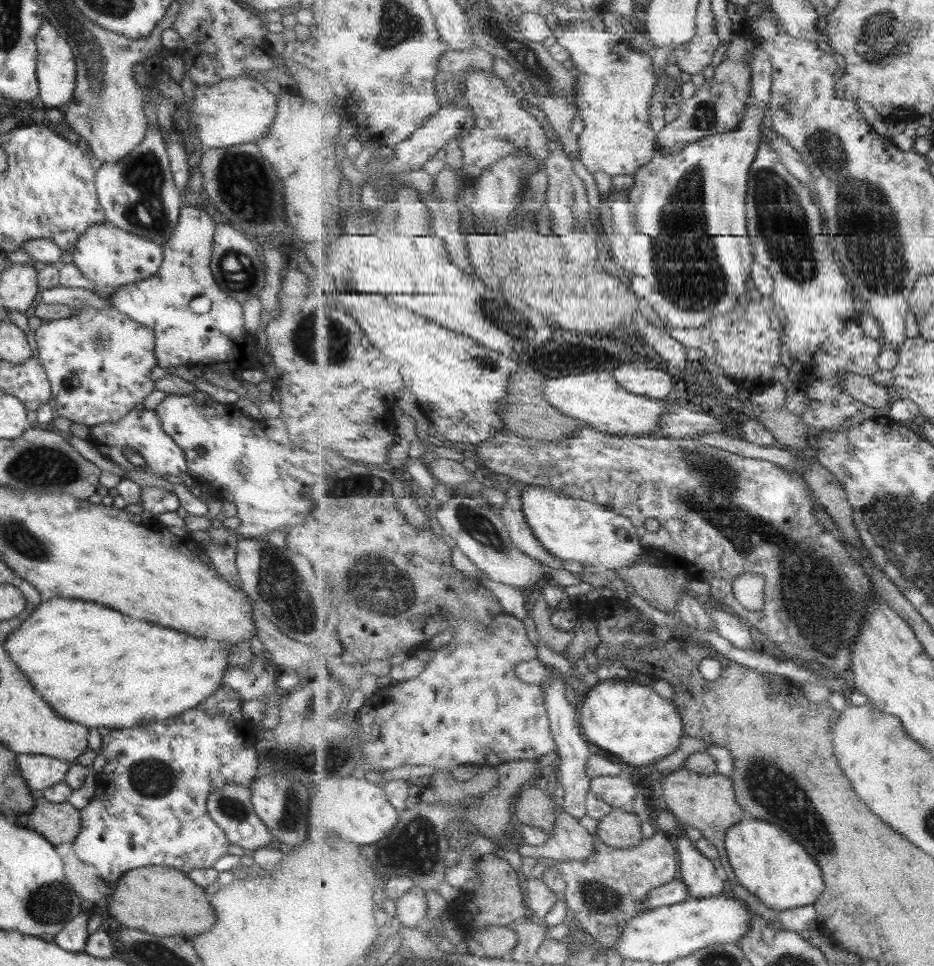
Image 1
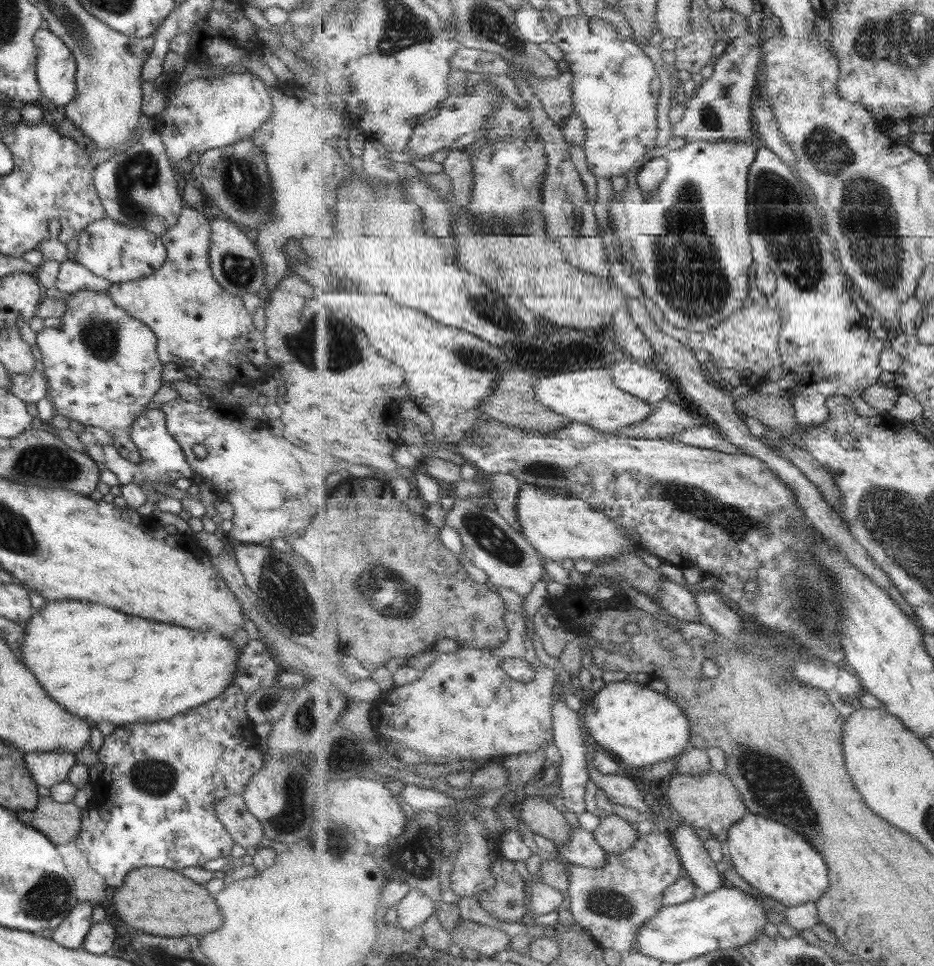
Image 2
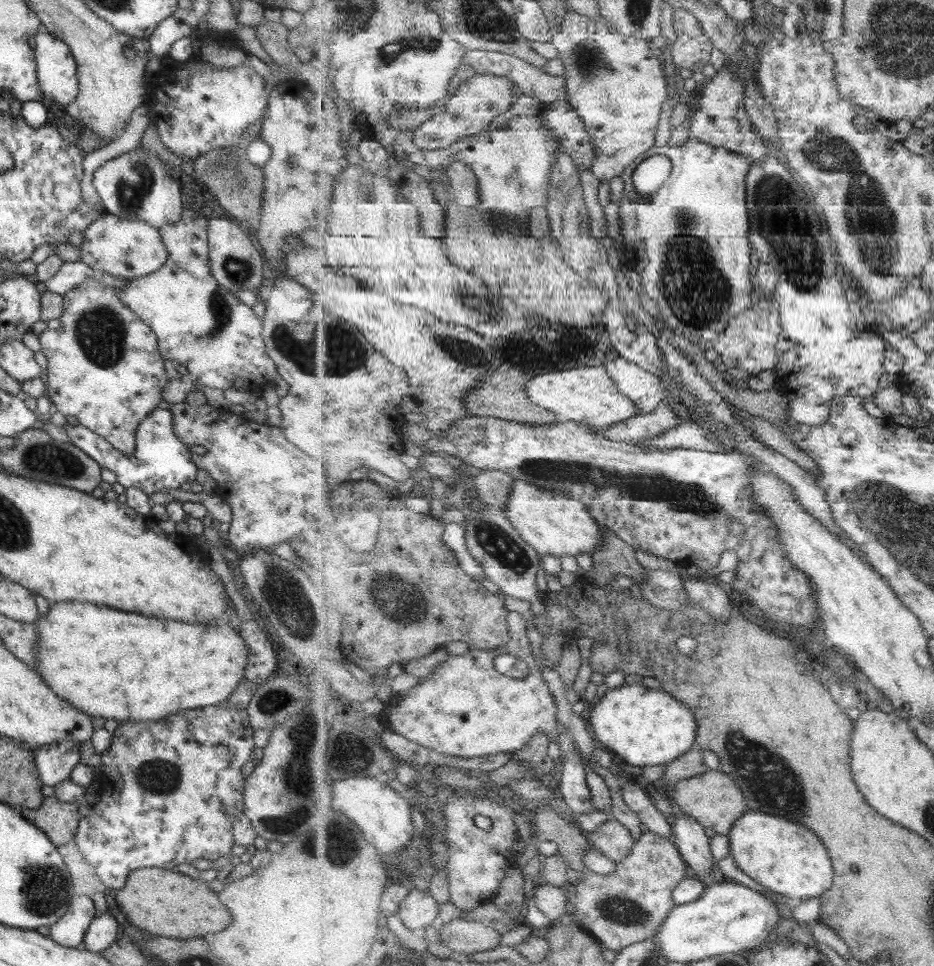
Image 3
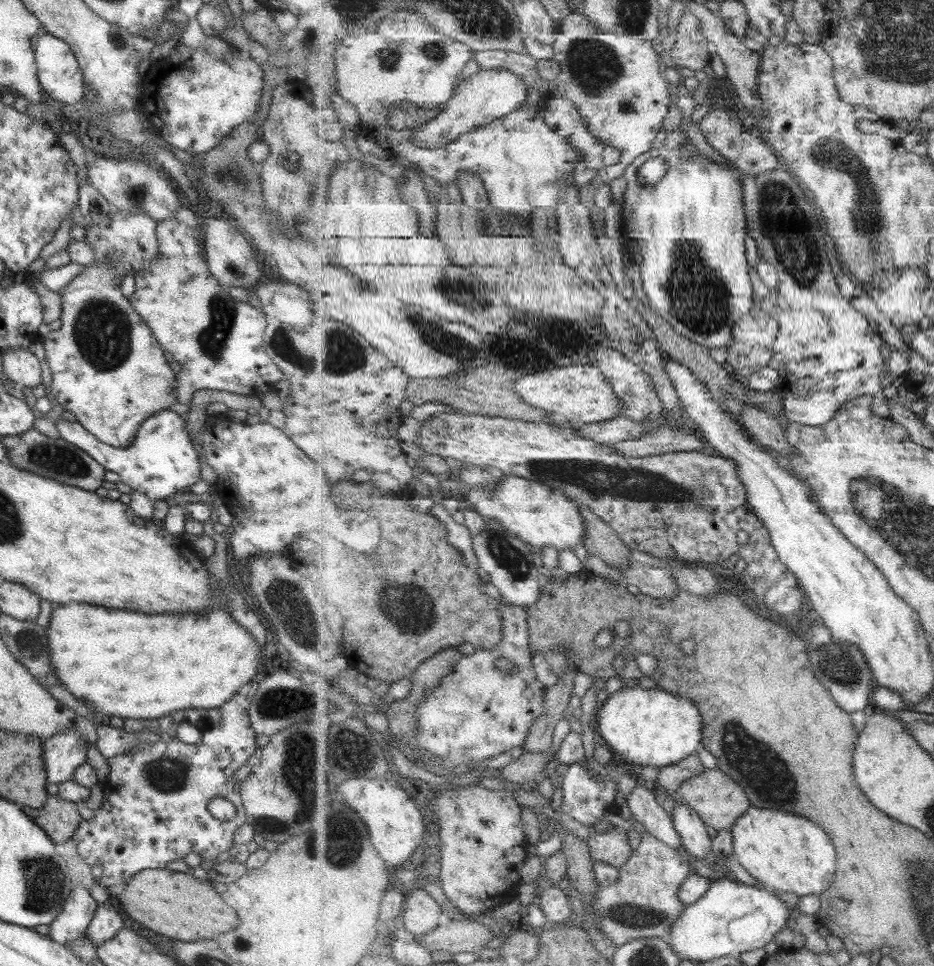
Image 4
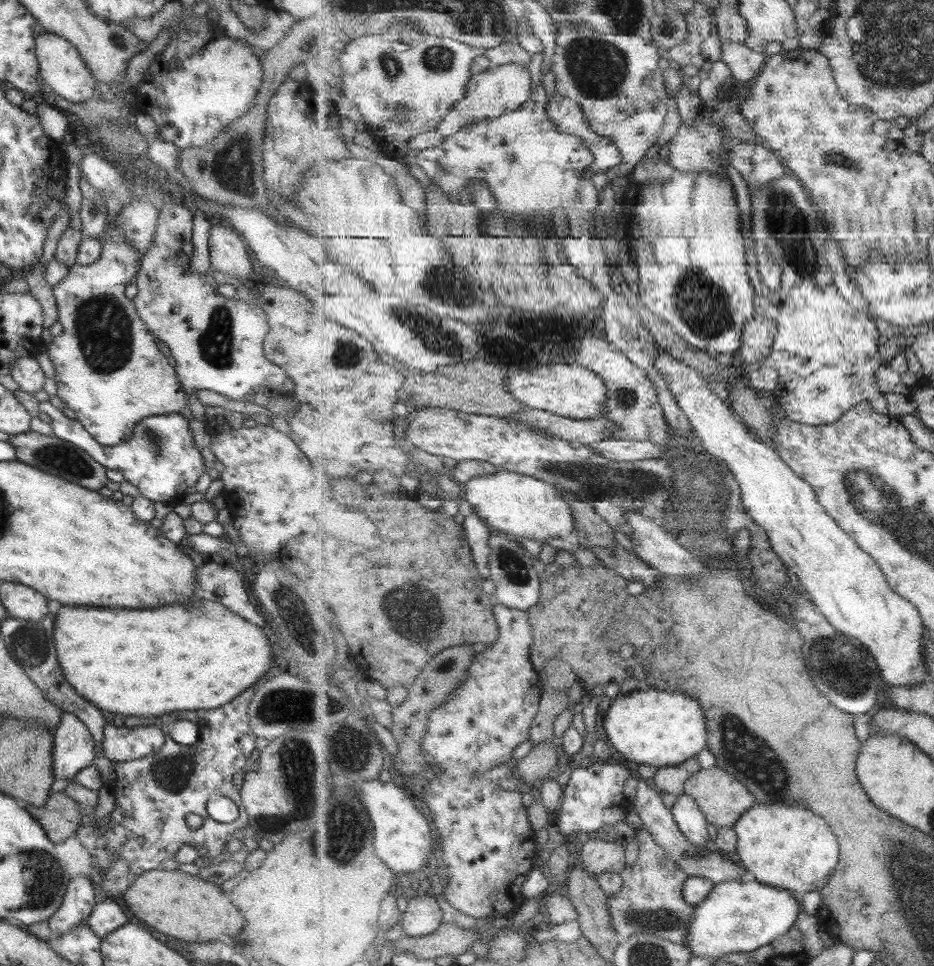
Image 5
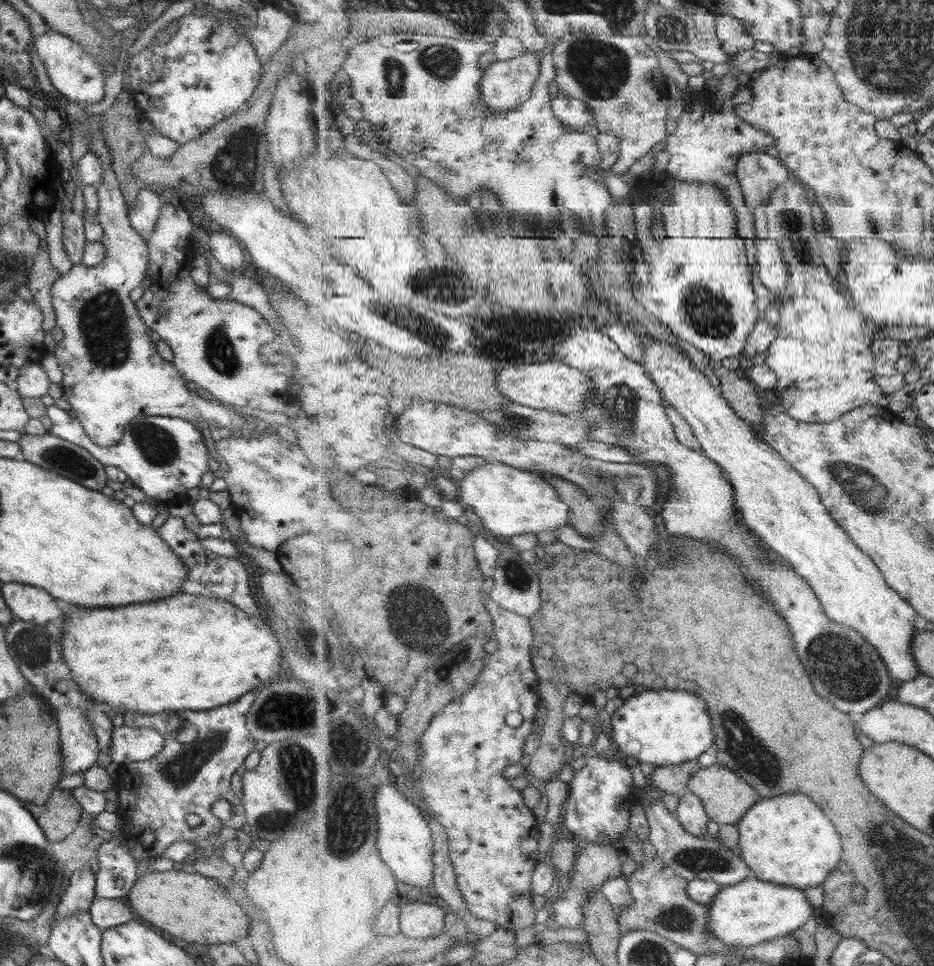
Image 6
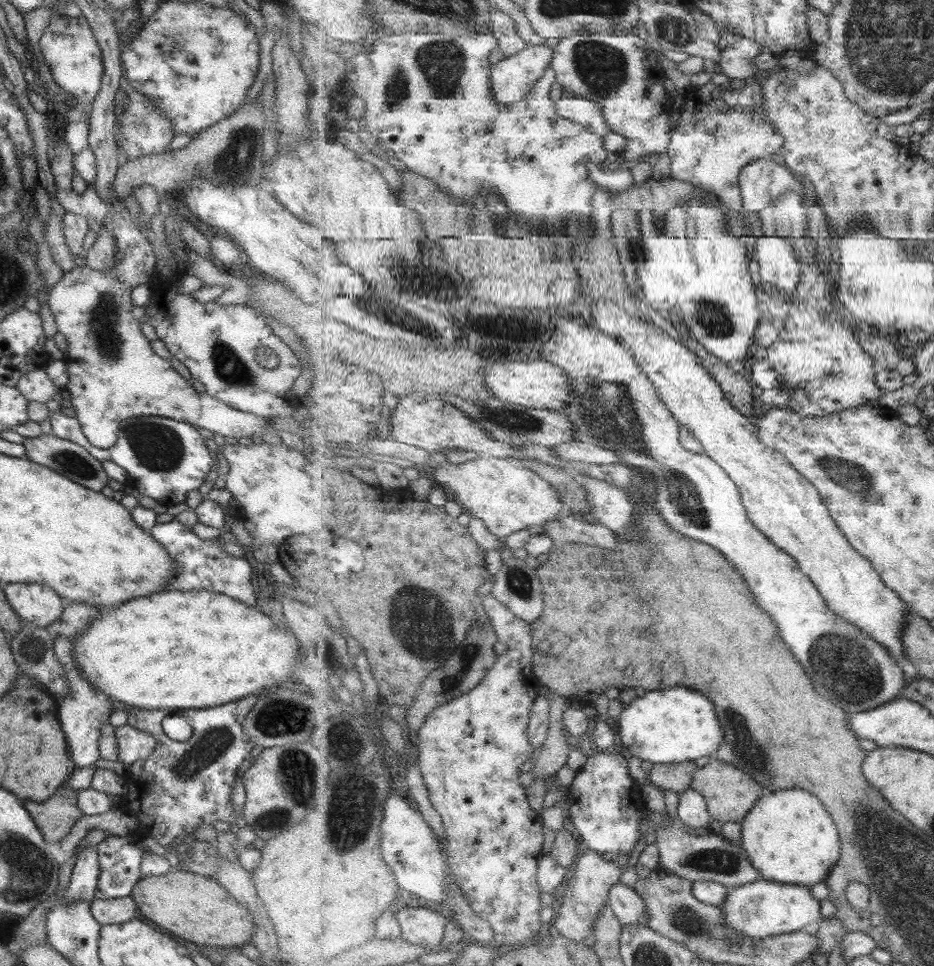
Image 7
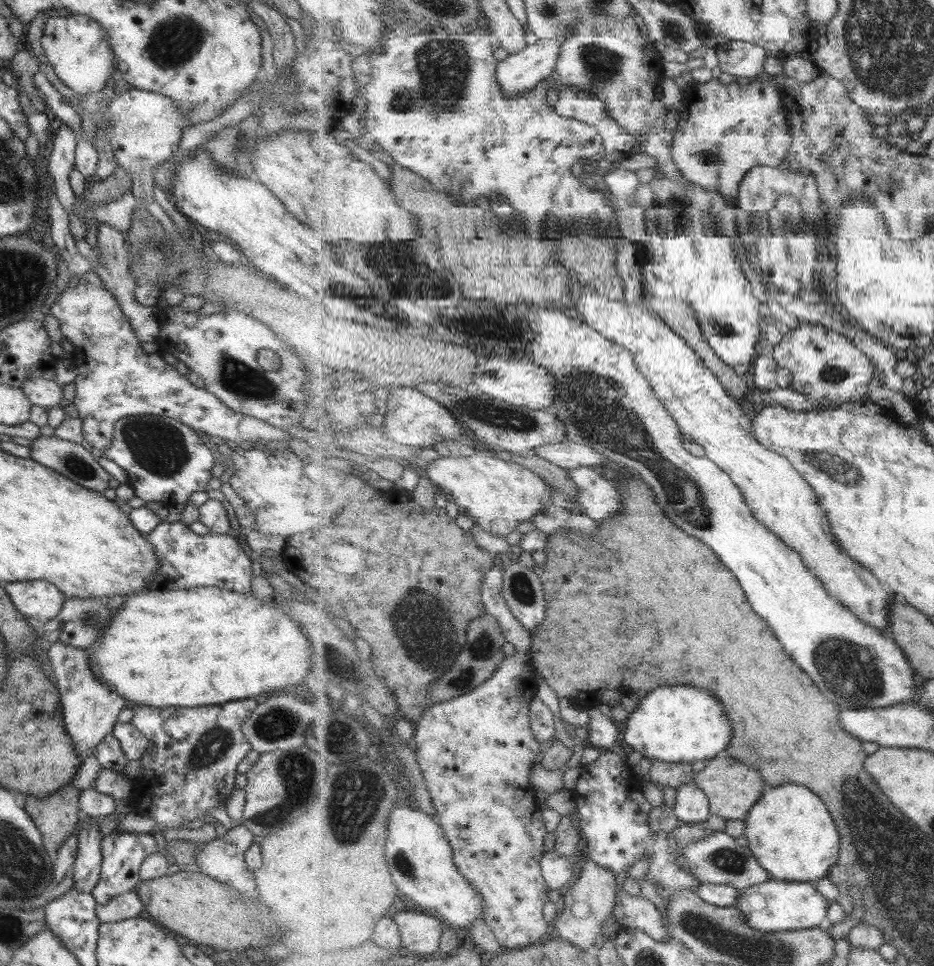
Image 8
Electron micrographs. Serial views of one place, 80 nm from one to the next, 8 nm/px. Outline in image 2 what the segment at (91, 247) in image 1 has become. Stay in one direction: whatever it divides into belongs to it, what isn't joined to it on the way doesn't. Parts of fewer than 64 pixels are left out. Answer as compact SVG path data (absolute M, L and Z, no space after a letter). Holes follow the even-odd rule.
M105 216L87 224L76 240L78 246L73 260L109 284L131 282L149 276L163 264L166 257L161 238L142 228L131 228Z

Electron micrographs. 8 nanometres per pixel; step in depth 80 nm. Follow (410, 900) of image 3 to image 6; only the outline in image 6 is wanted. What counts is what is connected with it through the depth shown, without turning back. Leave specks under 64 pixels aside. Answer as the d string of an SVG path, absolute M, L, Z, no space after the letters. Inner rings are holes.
M421 901L401 904L401 932L411 938L428 939L443 935L446 931L446 907Z

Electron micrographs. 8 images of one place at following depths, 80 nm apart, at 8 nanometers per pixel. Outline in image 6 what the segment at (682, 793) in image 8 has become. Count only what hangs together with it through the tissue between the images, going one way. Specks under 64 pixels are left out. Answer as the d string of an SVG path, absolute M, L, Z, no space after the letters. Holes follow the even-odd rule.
M689 792L686 796L680 797L675 815L687 832L699 837L706 836L710 818L699 796Z

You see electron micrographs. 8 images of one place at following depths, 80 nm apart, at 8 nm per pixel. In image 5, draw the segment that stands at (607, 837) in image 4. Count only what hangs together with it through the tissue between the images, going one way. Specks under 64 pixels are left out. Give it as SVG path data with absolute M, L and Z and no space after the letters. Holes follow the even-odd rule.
M591 837L578 849L581 863L596 879L603 873L619 873L625 866L625 846Z

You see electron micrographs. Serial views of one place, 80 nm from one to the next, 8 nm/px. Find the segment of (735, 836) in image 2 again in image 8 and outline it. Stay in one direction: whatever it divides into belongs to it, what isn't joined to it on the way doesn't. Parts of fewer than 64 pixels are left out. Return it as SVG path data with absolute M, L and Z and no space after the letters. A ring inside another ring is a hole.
M787 784L766 790L744 821L744 842L775 880L813 883L827 877L831 868L838 864L838 826L825 802L809 788Z

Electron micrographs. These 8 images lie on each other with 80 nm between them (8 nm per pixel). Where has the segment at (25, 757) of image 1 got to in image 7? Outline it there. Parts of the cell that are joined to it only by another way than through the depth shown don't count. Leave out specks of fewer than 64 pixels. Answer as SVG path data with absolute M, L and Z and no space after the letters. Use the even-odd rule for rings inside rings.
M61 635L53 636L53 654L64 669L64 677L68 682L70 694L56 702L57 720L59 721L66 742L68 755L74 768L87 768L99 759L98 740L100 726L113 712L113 700L95 690L86 680L82 679L71 659L71 643Z

